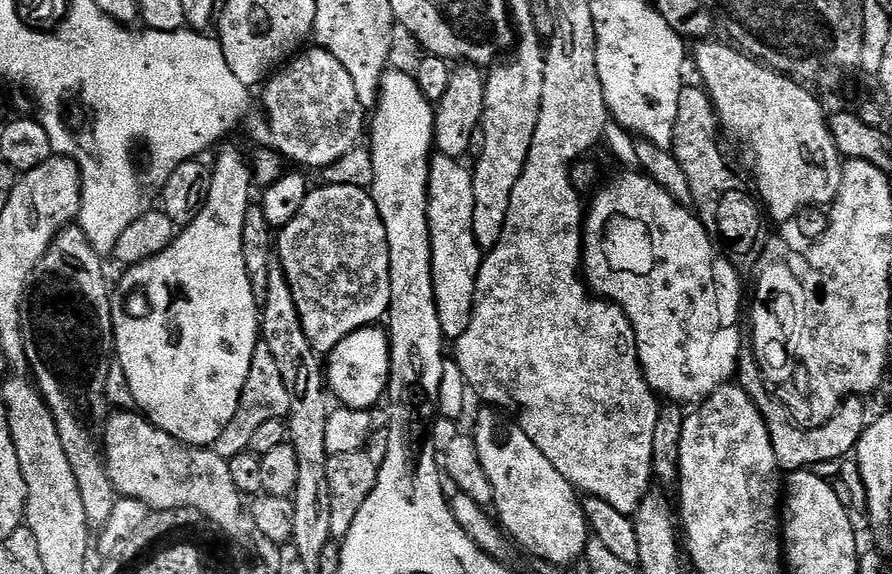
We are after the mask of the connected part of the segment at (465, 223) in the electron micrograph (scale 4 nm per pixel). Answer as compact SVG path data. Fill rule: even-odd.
M433 155L432 165L430 166L430 178L428 179L428 225L430 226L430 238L432 239L432 277L434 278L434 298L438 306L438 322L442 322L442 330L445 337L449 341L455 342L459 336L466 334L466 330L470 326L474 298L476 297L476 283L478 282L482 259L482 250L474 238L474 186L472 185L472 168L469 165L466 166L464 162L449 156Z

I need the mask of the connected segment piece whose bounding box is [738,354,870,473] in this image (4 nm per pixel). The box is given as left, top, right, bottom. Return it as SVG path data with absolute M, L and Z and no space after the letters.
M744 354L740 357L738 369L738 384L744 389L744 393L758 406L762 418L766 422L766 430L770 434L770 442L774 446L776 461L785 473L803 472L810 470L816 463L843 461L851 457L856 450L856 444L862 438L864 429L870 423L868 408L863 399L853 398L844 401L840 409L825 422L821 428L797 428L792 422L788 411L772 397L767 384L764 383L764 375L760 373L760 367L755 355Z

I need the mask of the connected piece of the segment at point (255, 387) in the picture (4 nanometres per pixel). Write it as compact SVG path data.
M261 342L254 350L254 362L250 362L250 374L246 374L246 386L242 386L242 398L238 402L238 410L234 410L234 418L230 418L226 430L218 434L214 451L227 461L249 451L254 434L266 422L283 421L289 410L290 394L286 390L286 382L282 379L278 361L270 352L270 346Z

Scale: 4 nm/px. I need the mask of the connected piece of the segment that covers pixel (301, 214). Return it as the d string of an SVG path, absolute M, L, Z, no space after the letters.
M324 184L320 188L313 187L308 193L306 202L302 202L302 210L294 214L294 222L278 232L278 263L284 269L286 278L290 282L290 290L294 294L294 306L298 306L298 314L302 318L302 330L306 330L306 338L317 354L327 354L338 346L344 338L363 328L379 325L387 317L390 306L390 246L386 242L386 226L378 214L378 206L374 202L371 191L358 186L338 186Z

